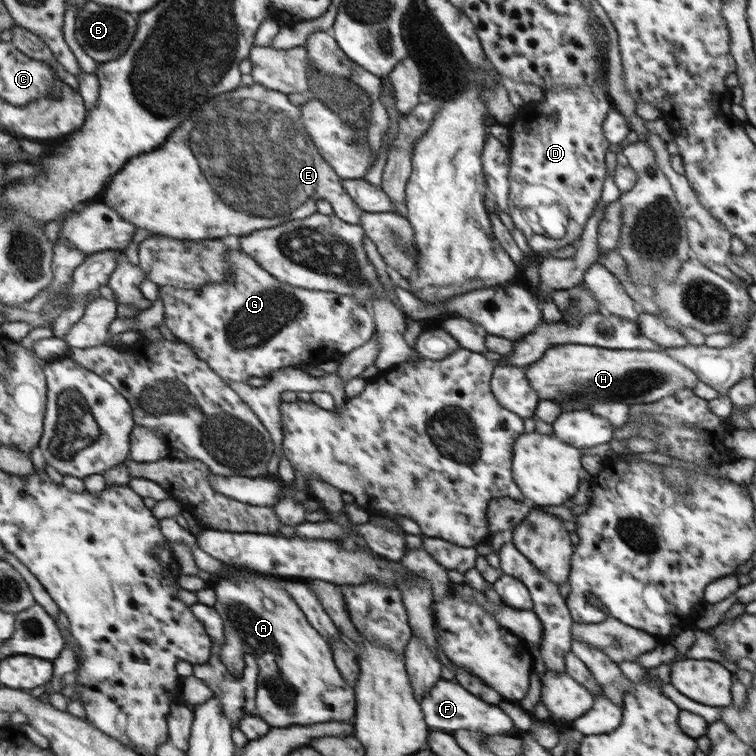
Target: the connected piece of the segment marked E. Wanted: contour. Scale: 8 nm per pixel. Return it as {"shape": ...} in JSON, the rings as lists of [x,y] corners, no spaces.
{"shape":[[[256,83],[254,86],[242,86],[228,94],[218,95],[211,102],[212,104],[206,104],[204,112],[198,112],[198,116],[194,116],[194,120],[181,124],[182,128],[177,128],[178,132],[174,131],[174,134],[170,135],[170,140],[162,148],[158,147],[158,150],[154,150],[154,152],[144,153],[144,156],[136,156],[134,160],[126,163],[126,166],[110,180],[101,196],[101,201],[138,225],[138,228],[146,228],[152,234],[170,235],[174,238],[195,241],[206,240],[206,238],[238,240],[264,228],[274,228],[274,226],[280,226],[286,222],[304,220],[318,212],[320,200],[329,201],[335,214],[342,217],[342,220],[348,224],[360,224],[361,217],[365,215],[364,210],[362,207],[358,207],[357,202],[346,192],[344,179],[334,169],[334,165],[324,157],[324,153],[316,145],[316,141],[311,138],[310,128],[304,125],[302,106],[296,106],[290,100],[288,93]]]}

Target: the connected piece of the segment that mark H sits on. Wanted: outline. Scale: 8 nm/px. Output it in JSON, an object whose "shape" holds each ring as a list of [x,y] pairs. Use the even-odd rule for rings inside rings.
{"shape":[[[565,344],[550,347],[533,364],[525,368],[526,380],[532,384],[540,400],[557,402],[564,413],[572,410],[589,410],[589,405],[595,400],[612,400],[626,405],[649,404],[674,395],[682,388],[694,389],[698,375],[680,363],[674,356],[664,351],[650,350],[616,350],[585,344]]]}

